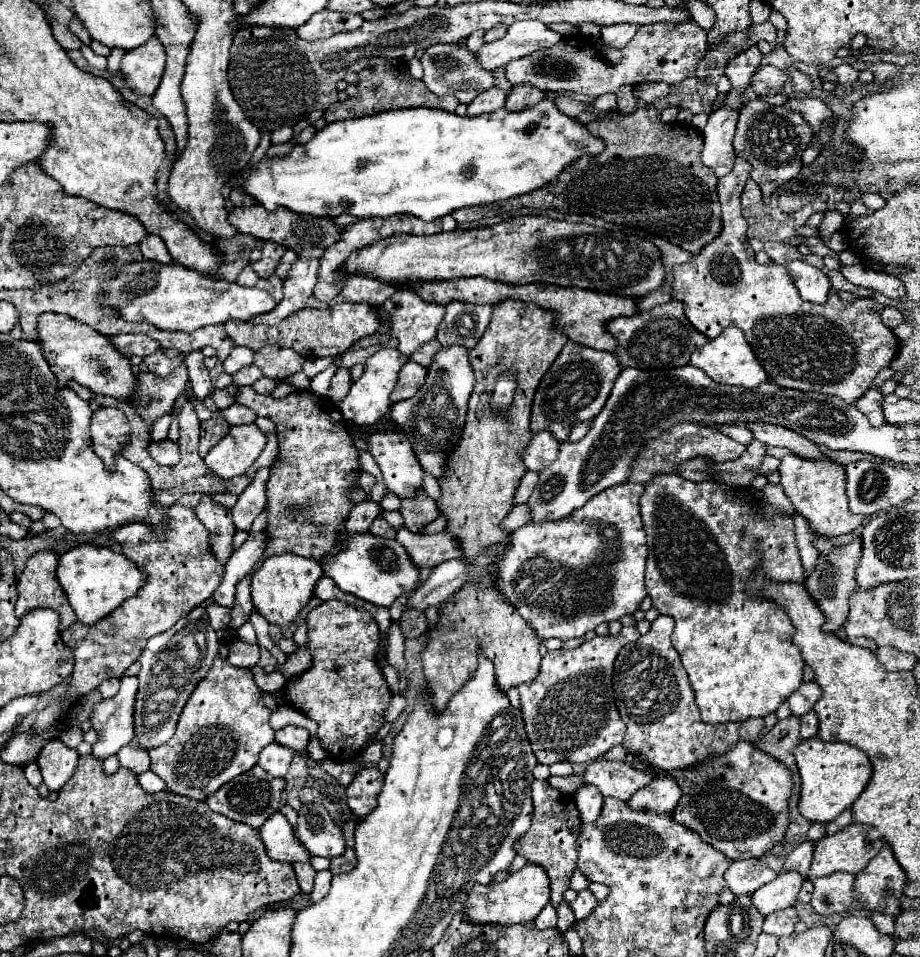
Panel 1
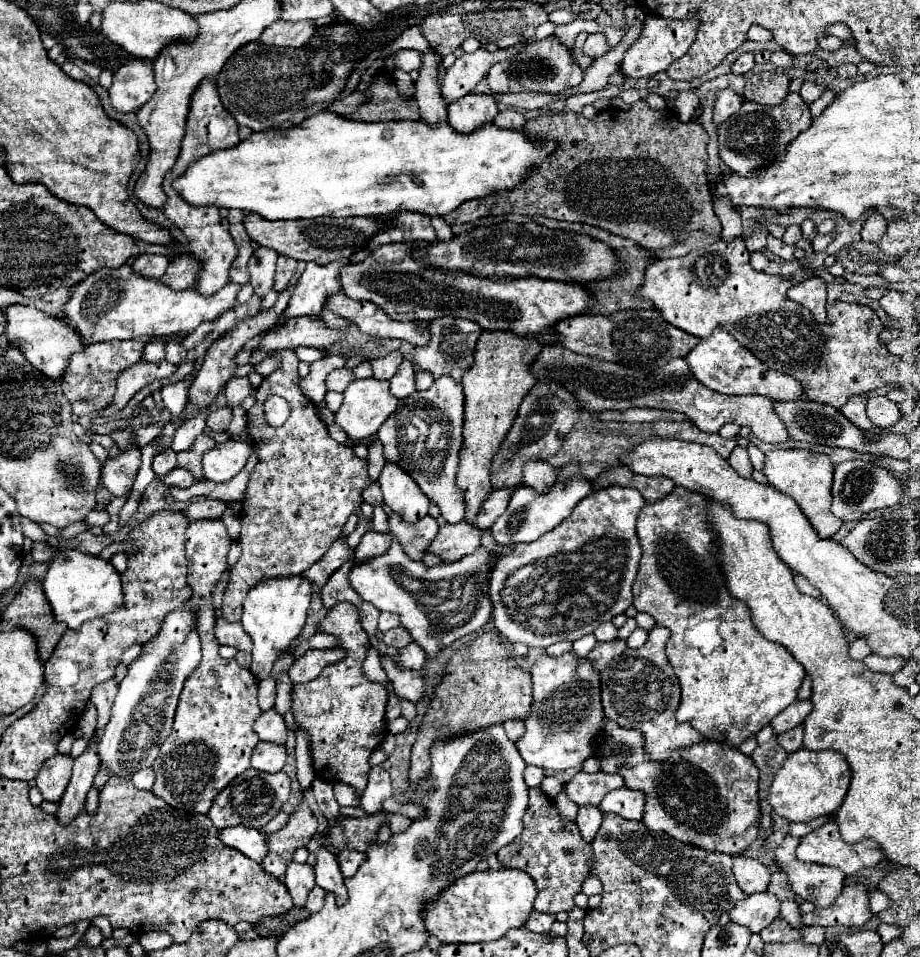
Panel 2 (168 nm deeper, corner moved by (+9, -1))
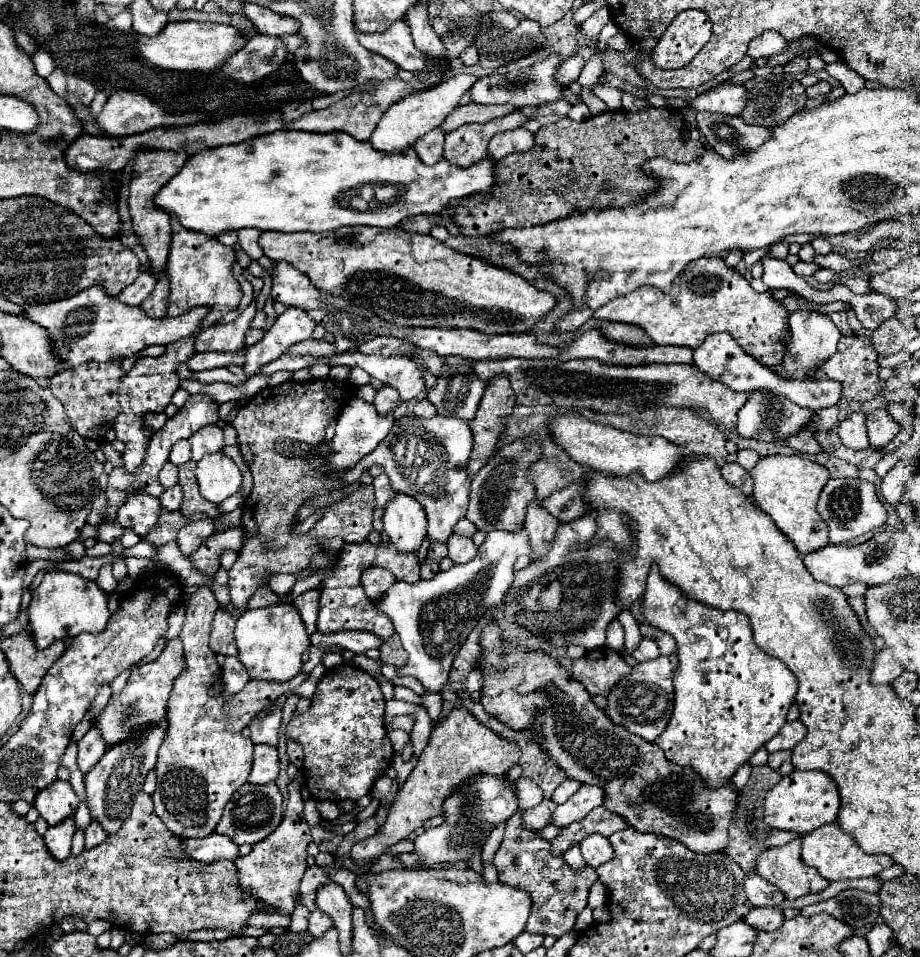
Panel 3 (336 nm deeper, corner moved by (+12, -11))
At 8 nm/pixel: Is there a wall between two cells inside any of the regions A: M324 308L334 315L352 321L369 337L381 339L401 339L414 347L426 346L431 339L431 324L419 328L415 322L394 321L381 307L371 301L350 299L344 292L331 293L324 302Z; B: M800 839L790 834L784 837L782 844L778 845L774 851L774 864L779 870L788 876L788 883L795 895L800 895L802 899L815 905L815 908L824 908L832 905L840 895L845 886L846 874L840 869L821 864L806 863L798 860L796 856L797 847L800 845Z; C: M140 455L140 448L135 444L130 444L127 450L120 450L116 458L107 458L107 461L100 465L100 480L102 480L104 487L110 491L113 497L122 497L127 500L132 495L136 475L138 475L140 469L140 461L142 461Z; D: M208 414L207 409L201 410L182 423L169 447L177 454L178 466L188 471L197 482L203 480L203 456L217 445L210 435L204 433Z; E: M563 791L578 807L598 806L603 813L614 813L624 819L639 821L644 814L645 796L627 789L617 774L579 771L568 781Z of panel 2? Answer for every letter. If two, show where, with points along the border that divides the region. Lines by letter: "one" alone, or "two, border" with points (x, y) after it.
A: one
B: one
C: one
D: two, border (203, 433), (185, 450), (176, 453)
E: two, border (623, 786), (610, 790), (598, 805)

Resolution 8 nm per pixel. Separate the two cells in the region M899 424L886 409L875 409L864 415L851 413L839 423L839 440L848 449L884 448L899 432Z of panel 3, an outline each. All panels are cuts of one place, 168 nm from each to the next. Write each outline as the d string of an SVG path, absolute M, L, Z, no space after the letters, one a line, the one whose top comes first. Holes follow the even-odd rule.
M875 409L866 415L866 426L870 446L884 448L899 432L899 424L886 409Z
M862 412L847 415L839 423L839 440L848 449L862 450L869 448L866 415Z

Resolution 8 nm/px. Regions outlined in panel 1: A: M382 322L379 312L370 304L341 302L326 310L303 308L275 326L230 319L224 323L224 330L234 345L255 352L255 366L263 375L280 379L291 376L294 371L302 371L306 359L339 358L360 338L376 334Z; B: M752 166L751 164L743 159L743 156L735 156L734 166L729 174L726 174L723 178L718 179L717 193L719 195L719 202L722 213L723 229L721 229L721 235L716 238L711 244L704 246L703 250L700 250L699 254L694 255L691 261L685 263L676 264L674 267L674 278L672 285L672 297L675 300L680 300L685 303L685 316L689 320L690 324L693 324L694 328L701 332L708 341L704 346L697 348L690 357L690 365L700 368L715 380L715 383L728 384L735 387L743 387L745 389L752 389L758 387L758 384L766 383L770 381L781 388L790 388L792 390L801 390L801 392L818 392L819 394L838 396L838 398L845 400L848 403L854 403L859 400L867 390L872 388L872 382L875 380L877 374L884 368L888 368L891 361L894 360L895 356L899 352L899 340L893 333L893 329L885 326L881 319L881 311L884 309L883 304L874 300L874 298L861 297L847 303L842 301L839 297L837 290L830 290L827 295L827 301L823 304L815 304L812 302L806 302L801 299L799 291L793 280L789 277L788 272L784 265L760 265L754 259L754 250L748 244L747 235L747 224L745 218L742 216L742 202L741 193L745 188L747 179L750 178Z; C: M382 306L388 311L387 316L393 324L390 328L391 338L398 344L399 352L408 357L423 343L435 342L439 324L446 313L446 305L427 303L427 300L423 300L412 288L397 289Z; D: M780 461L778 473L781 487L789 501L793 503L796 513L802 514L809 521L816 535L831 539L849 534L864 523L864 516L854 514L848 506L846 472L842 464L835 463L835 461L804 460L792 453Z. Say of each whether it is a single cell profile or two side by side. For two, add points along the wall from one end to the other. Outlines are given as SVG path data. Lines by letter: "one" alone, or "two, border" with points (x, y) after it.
A: two, border (255, 352), (265, 345), (274, 344), (290, 347), (306, 358)
B: two, border (708, 339), (716, 336), (726, 326), (734, 325), (738, 327), (742, 331), (768, 380)
C: one
D: one

